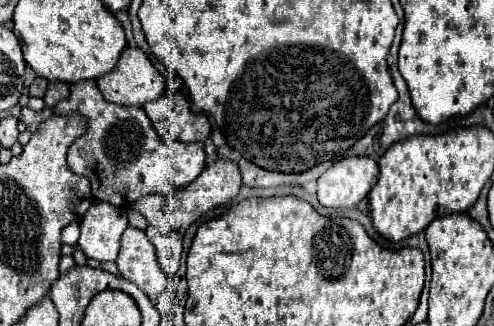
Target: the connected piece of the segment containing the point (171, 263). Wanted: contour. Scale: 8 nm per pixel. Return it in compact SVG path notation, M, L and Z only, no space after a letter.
M175 232L171 236L157 236L153 240L157 262L167 278L173 278L181 266L181 252L183 252L183 240L181 234Z

